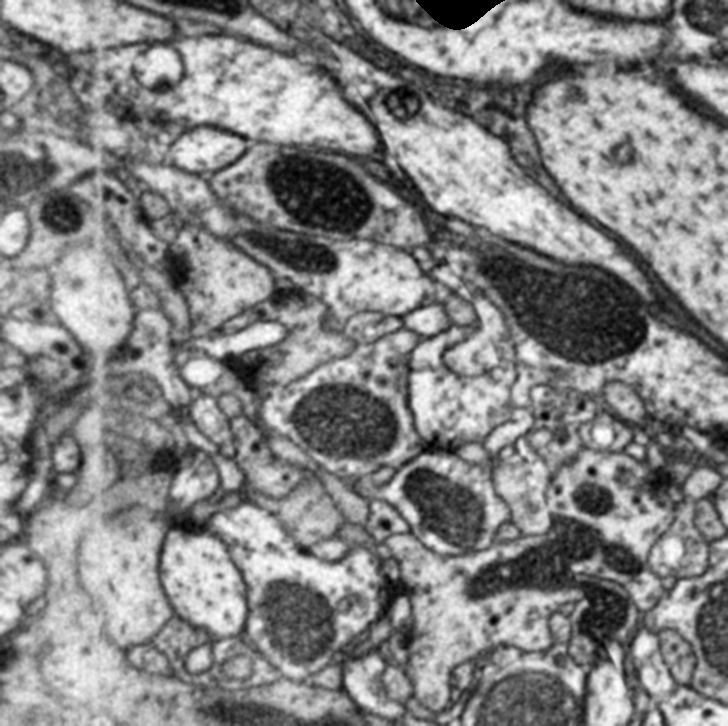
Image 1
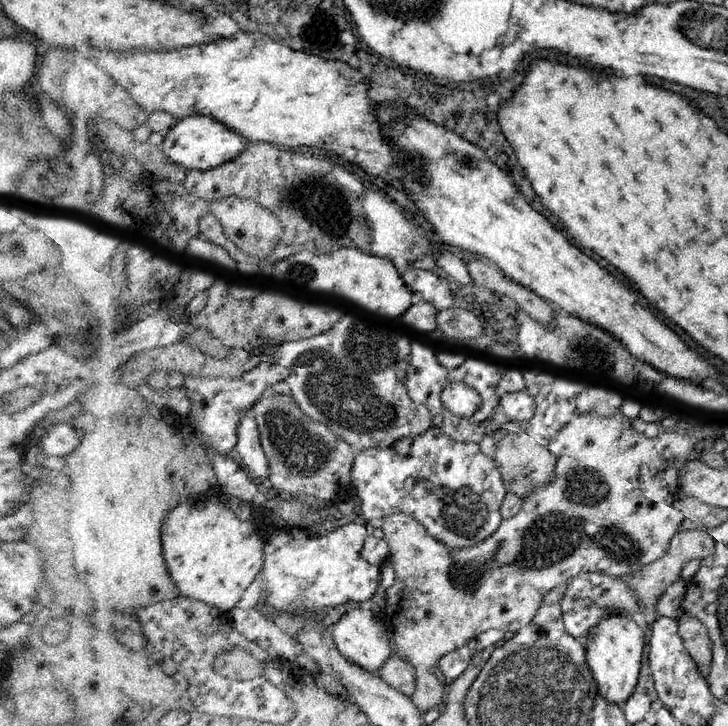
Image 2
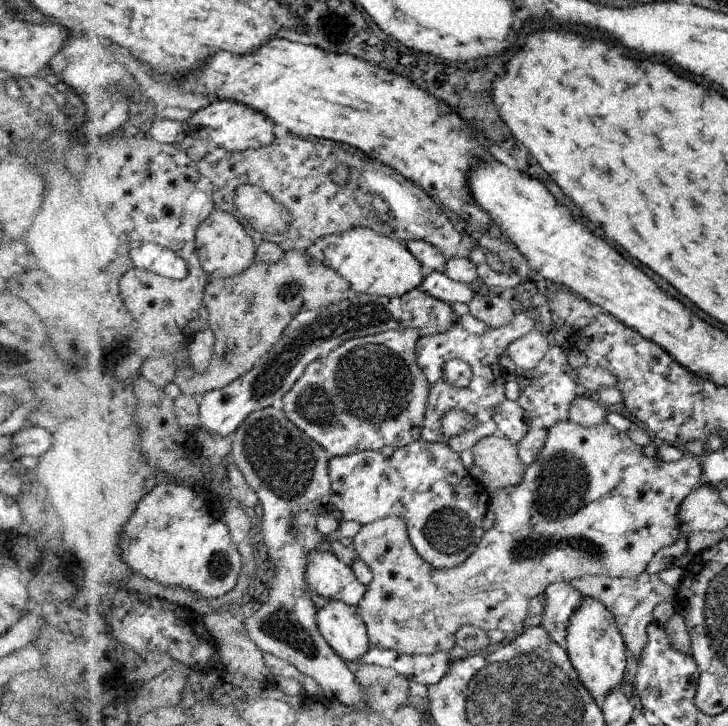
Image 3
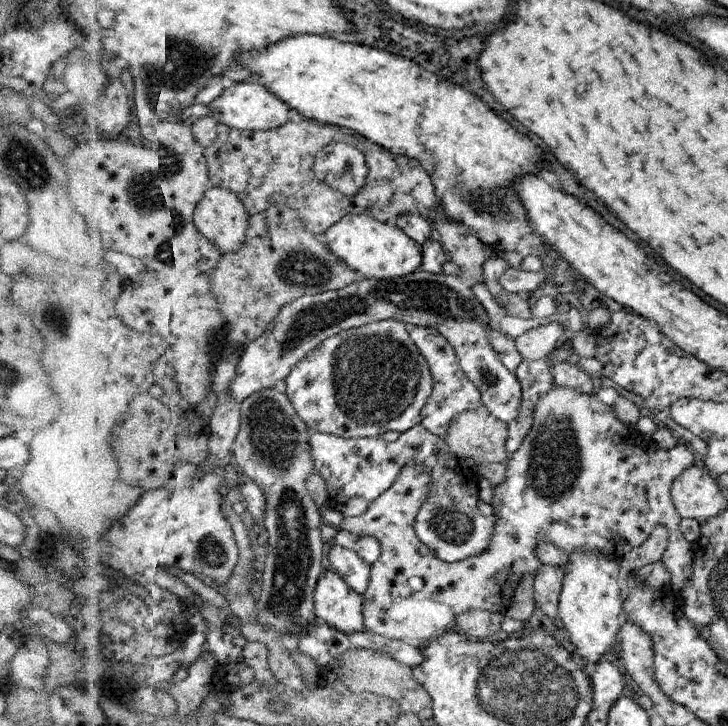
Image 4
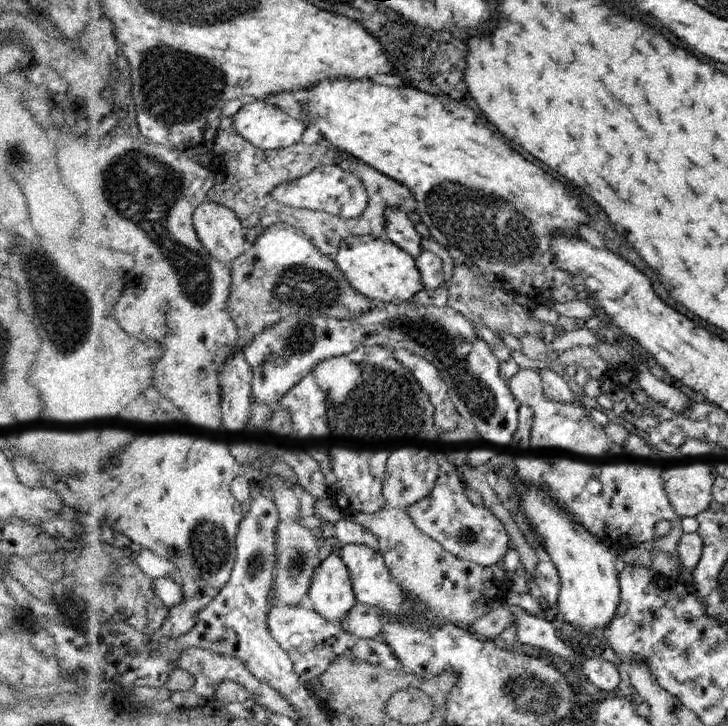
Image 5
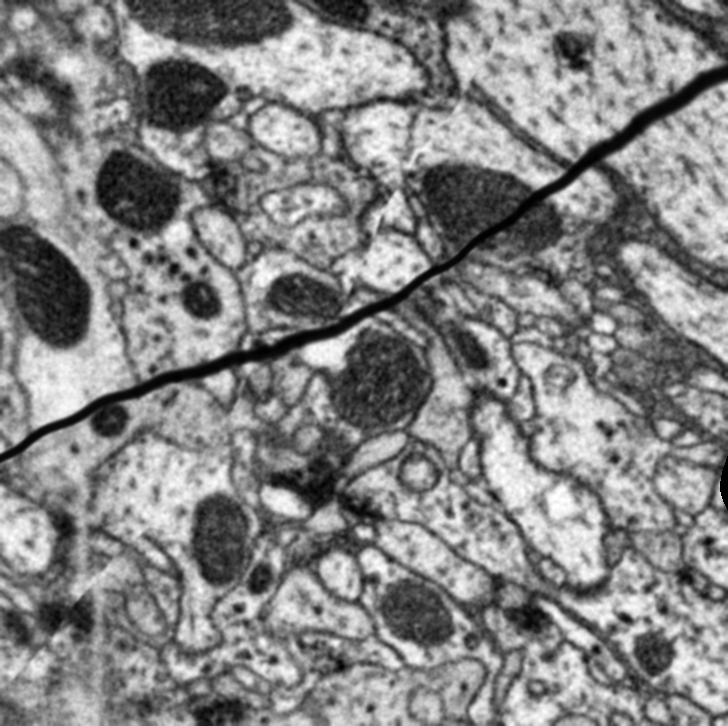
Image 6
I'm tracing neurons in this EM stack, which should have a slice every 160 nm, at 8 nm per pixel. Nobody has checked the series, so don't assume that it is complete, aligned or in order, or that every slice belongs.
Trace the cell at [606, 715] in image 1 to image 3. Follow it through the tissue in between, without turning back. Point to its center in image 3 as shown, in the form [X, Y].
[595, 645]

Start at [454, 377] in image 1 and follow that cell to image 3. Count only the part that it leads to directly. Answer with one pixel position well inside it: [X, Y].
[482, 352]

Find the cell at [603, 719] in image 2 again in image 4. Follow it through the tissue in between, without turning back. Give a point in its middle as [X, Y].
[501, 697]

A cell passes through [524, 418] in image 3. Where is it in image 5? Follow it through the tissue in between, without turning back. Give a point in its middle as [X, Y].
[472, 373]

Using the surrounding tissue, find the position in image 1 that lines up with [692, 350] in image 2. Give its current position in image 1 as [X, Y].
[701, 319]

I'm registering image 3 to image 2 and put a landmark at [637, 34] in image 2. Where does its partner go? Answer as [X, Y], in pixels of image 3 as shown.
[647, 31]

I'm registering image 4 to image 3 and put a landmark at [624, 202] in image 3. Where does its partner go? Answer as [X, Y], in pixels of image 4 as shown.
[625, 187]

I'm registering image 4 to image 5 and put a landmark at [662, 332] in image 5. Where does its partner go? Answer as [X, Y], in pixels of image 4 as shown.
[663, 298]

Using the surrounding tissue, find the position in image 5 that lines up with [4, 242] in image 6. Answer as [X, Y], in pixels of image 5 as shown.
[6, 237]

